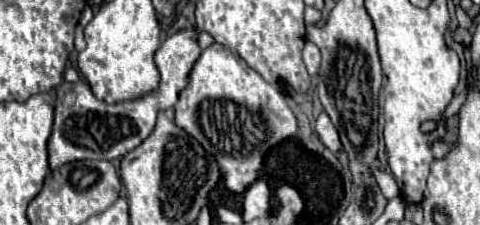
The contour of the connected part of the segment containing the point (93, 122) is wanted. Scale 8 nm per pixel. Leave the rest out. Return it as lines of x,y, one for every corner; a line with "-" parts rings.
178,31
168,37
154,55
156,67
160,71
160,87
140,99
122,101
108,105
98,101
86,81
78,83
62,83
58,87
56,99
56,113
54,113
54,127
48,141
48,161
56,169
62,163
78,161
78,159
118,159
124,157
128,151
136,149
156,125
156,117
160,111
172,109
178,103
178,93
186,87
190,71
200,57
200,47
196,43
194,31

